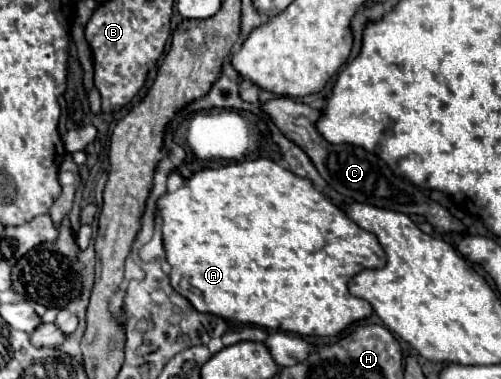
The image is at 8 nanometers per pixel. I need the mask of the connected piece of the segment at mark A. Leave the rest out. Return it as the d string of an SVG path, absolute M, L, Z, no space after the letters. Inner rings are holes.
M255 159L255 161L243 161L243 163L229 163L223 165L219 169L205 169L195 173L191 179L187 179L187 183L173 191L173 193L165 193L159 201L157 201L159 213L163 217L163 245L165 245L165 259L171 265L171 287L175 291L179 291L183 297L187 297L193 307L201 313L213 313L219 315L227 321L239 321L239 323L247 323L247 325L257 325L263 329L279 329L279 331L289 331L289 333L297 333L303 337L315 337L315 339L323 339L323 337L337 337L339 333L343 333L351 323L363 321L367 317L371 317L373 309L365 299L357 299L349 293L349 281L355 277L355 273L359 273L361 269L377 269L385 265L385 251L381 249L377 237L369 231L363 231L361 227L357 227L339 207L335 207L331 203L329 197L325 197L323 193L319 193L313 185L311 179L307 177L299 177L293 171L281 167L279 163L271 161L271 159ZM187 277L193 289L183 289L179 283L181 279Z

